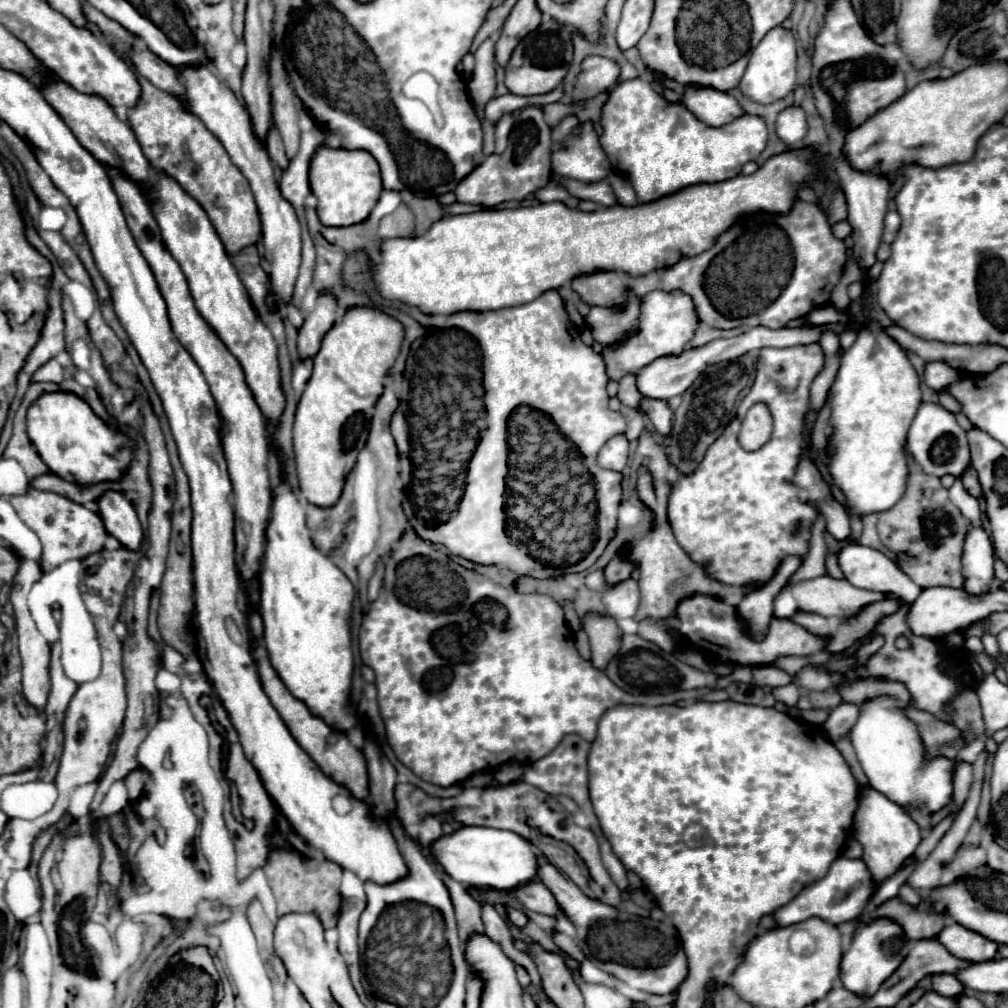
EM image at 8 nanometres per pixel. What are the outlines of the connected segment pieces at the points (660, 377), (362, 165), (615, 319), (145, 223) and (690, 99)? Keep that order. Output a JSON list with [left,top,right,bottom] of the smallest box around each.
[[636,326,814,400],[310,146,380,226],[586,296,640,346],[108,168,272,582],[646,70,744,126]]

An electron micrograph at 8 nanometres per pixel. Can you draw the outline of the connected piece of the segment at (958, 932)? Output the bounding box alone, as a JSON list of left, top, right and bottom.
[938,924,998,962]

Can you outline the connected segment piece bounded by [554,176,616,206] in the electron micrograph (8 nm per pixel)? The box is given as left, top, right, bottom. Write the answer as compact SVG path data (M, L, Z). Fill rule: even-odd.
M554 176L554 178L558 178L558 182L562 182L570 190L570 194L574 194L580 200L594 200L602 206L614 206L616 204L616 194L606 180L584 184L584 182L568 180L568 178L562 178L562 176Z

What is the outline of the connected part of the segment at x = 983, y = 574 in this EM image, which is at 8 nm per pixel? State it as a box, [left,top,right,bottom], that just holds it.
[962,528,994,594]

